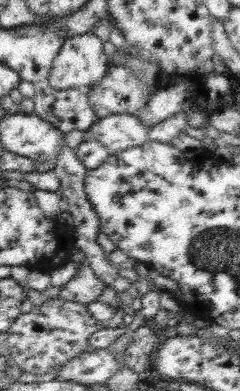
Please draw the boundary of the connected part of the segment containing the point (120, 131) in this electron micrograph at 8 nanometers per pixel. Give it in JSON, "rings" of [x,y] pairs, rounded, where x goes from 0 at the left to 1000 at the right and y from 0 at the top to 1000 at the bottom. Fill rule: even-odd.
{"rings":[[[458,292],[408,304],[400,317],[371,327],[383,350],[350,358],[396,355],[429,368],[454,391],[479,394],[608,366],[621,330],[583,312],[575,292]]]}

